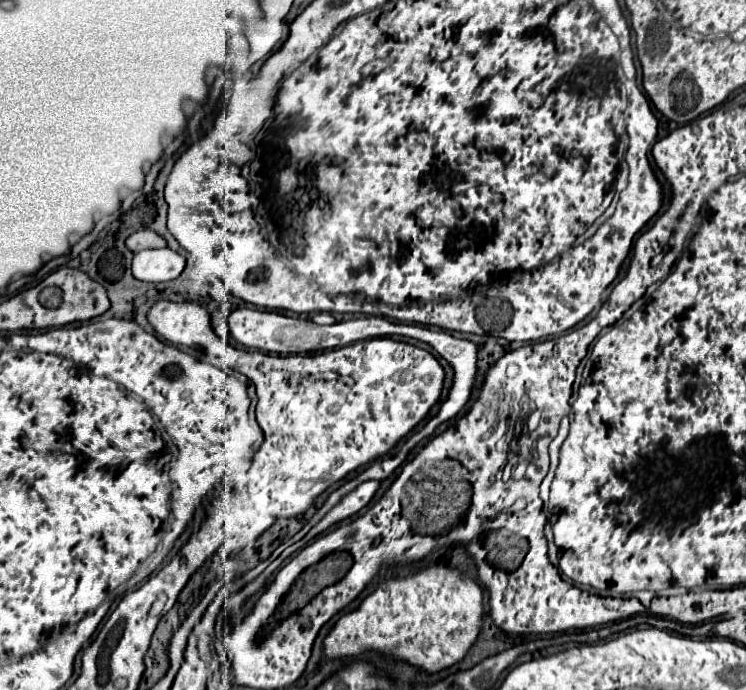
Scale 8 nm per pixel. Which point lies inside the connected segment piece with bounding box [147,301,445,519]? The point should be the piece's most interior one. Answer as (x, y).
(337, 411)

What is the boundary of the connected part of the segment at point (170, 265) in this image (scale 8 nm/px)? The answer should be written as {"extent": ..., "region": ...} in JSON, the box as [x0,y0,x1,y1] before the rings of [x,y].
{"extent":[133,247,187,283],"region":[[[169,247],[147,249],[147,251],[135,253],[133,275],[139,281],[149,281],[149,283],[171,281],[181,275],[181,271],[185,269],[185,263],[187,263],[185,257]]]}

